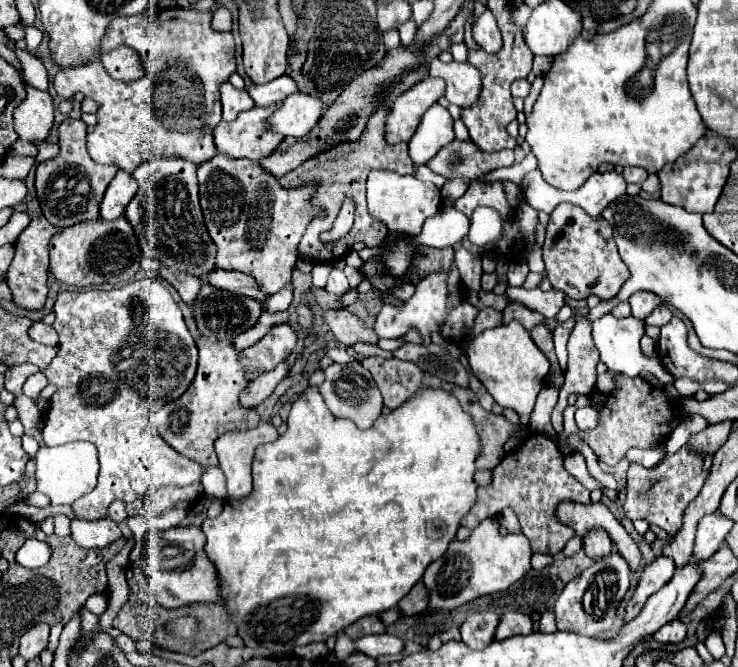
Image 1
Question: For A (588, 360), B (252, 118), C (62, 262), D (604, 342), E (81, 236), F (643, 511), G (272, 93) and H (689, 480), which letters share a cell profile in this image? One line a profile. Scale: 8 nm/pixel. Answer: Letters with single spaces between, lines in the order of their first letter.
A
B
C E
D
F H
G

